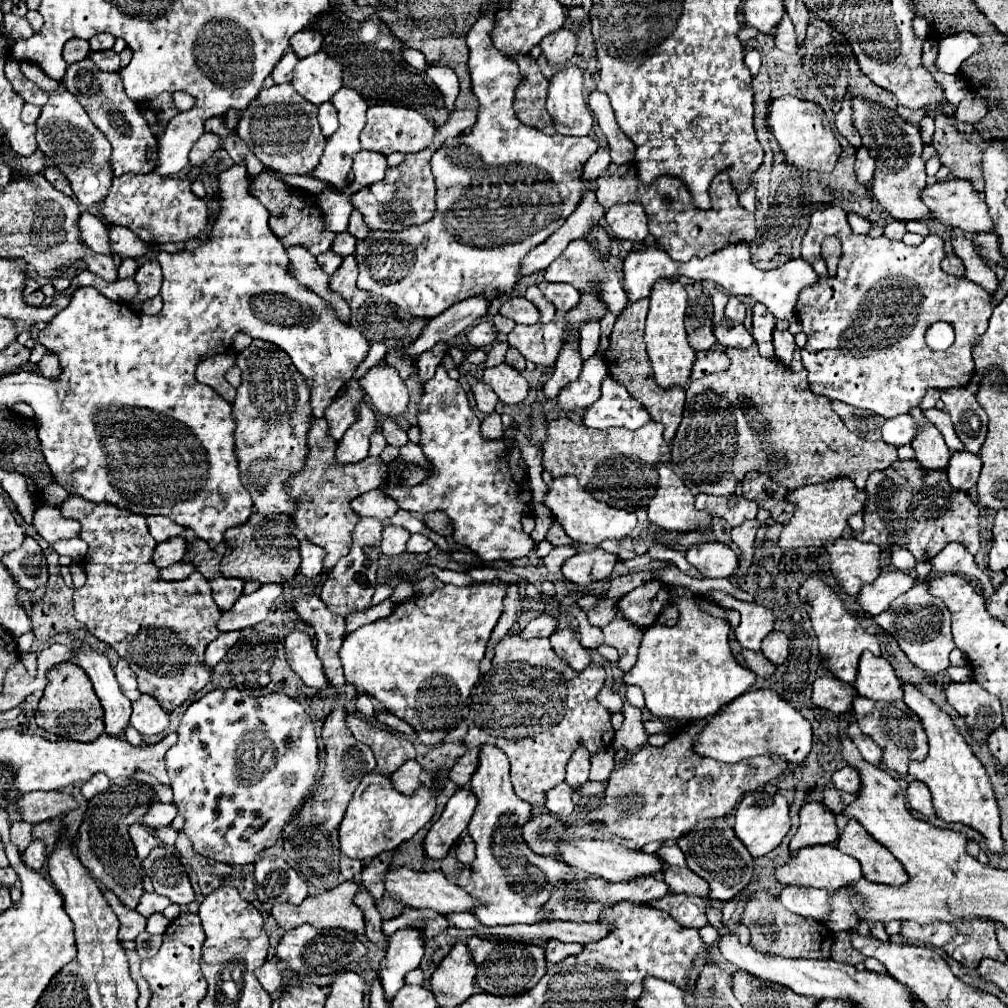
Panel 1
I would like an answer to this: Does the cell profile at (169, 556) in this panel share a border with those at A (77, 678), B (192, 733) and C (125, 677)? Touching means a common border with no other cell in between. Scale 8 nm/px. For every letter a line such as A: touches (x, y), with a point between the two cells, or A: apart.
A: apart
B: apart
C: apart

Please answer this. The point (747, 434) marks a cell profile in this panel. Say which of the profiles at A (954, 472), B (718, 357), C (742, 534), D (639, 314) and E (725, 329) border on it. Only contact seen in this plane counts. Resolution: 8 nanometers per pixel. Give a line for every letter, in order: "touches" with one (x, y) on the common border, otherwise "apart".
A: apart
B: touches (715, 372)
C: apart
D: touches (681, 415)
E: touches (740, 348)

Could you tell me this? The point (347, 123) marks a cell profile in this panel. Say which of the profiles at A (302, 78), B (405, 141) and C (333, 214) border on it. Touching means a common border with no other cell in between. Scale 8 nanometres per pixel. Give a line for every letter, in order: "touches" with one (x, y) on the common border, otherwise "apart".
A: touches (337, 92)
B: touches (363, 128)
C: touches (340, 189)

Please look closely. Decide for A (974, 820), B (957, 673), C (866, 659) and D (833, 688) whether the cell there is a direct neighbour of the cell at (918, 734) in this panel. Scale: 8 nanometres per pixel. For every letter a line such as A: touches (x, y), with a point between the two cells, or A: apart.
A: touches (924, 732)
B: apart
C: touches (878, 700)
D: touches (852, 701)

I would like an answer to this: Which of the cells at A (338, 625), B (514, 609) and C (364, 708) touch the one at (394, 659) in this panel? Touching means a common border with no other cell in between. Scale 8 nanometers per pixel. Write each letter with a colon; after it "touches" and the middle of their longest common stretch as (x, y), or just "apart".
A: touches (340, 659)
B: touches (498, 619)
C: touches (367, 694)

